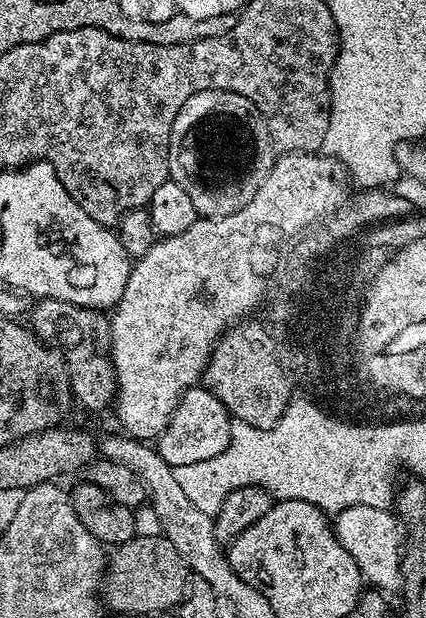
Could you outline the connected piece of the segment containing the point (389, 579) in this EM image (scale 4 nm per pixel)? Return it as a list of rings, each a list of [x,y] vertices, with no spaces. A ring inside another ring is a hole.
[[[349,506],[337,511],[333,519],[334,535],[342,547],[356,560],[363,579],[379,591],[401,591],[402,556],[404,553],[404,527],[397,513],[367,506]]]

